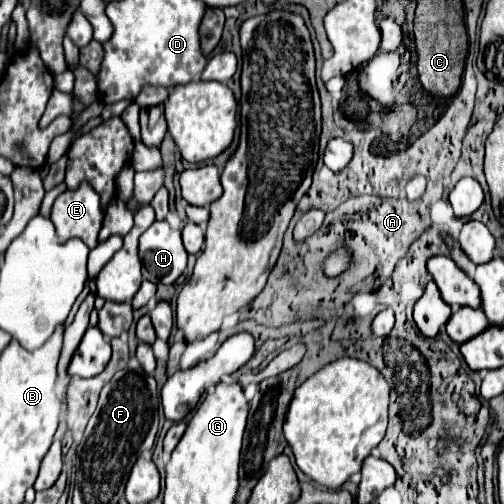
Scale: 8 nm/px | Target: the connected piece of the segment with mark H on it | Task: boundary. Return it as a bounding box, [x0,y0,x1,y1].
[139,220,187,284]

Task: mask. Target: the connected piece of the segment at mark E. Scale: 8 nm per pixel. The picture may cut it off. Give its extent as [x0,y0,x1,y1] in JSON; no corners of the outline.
[49,180,103,248]

